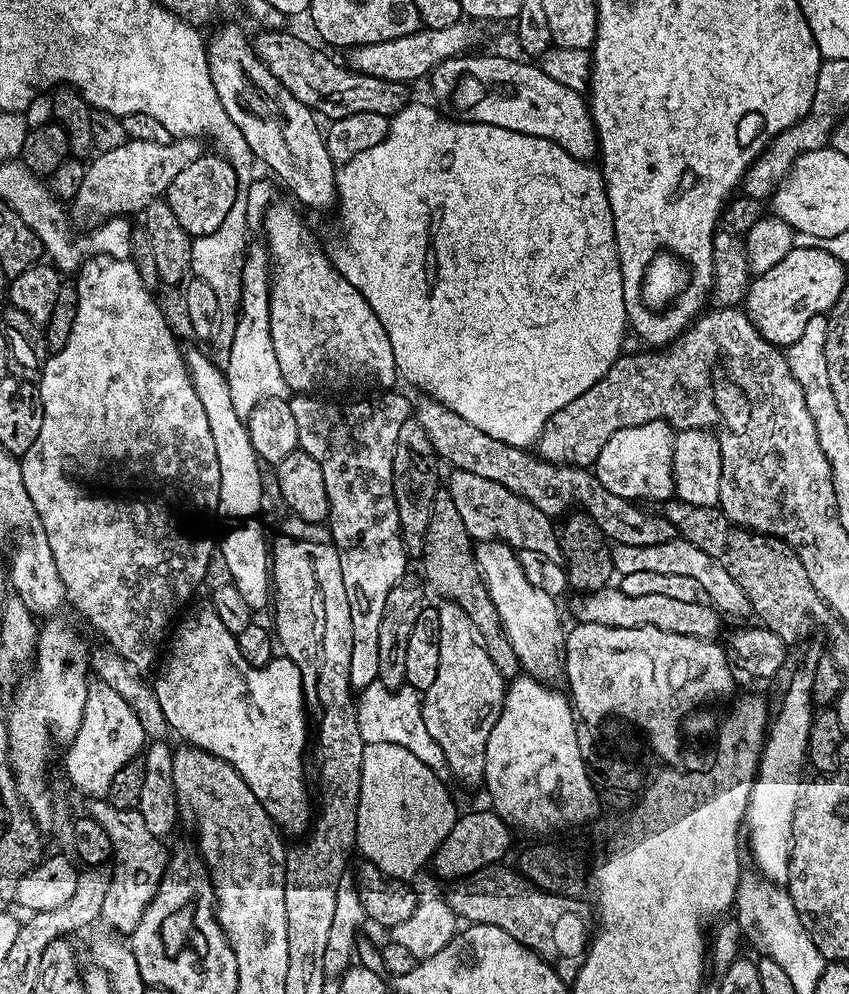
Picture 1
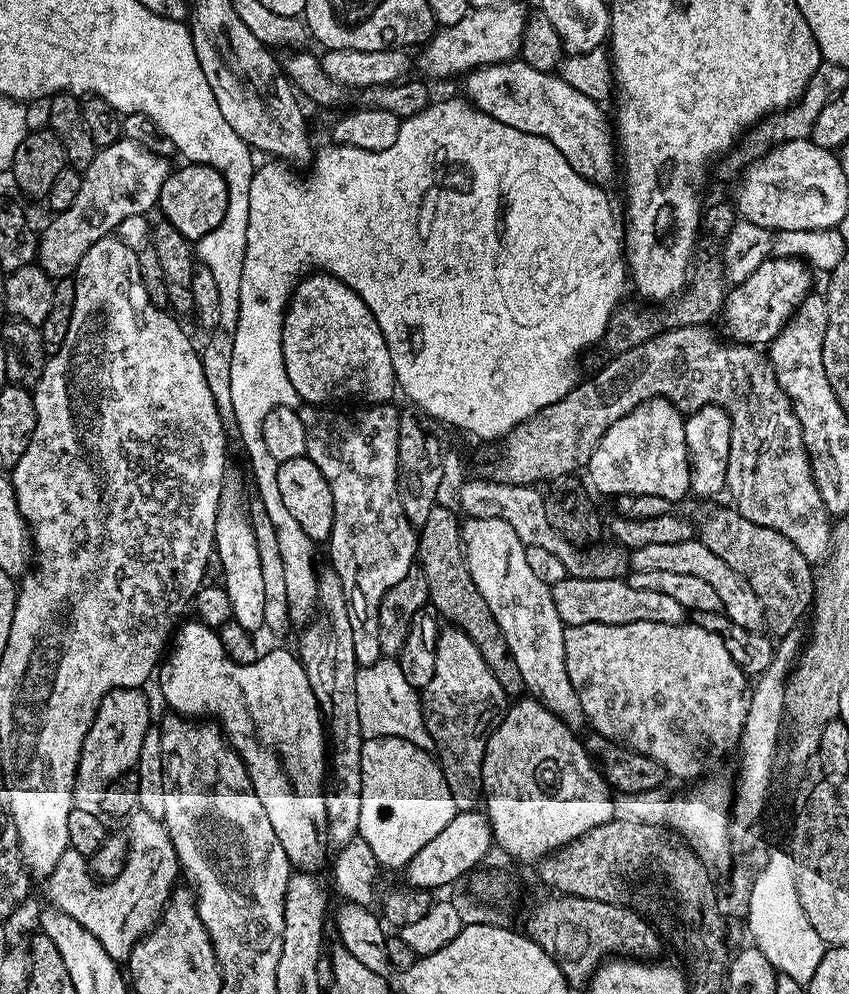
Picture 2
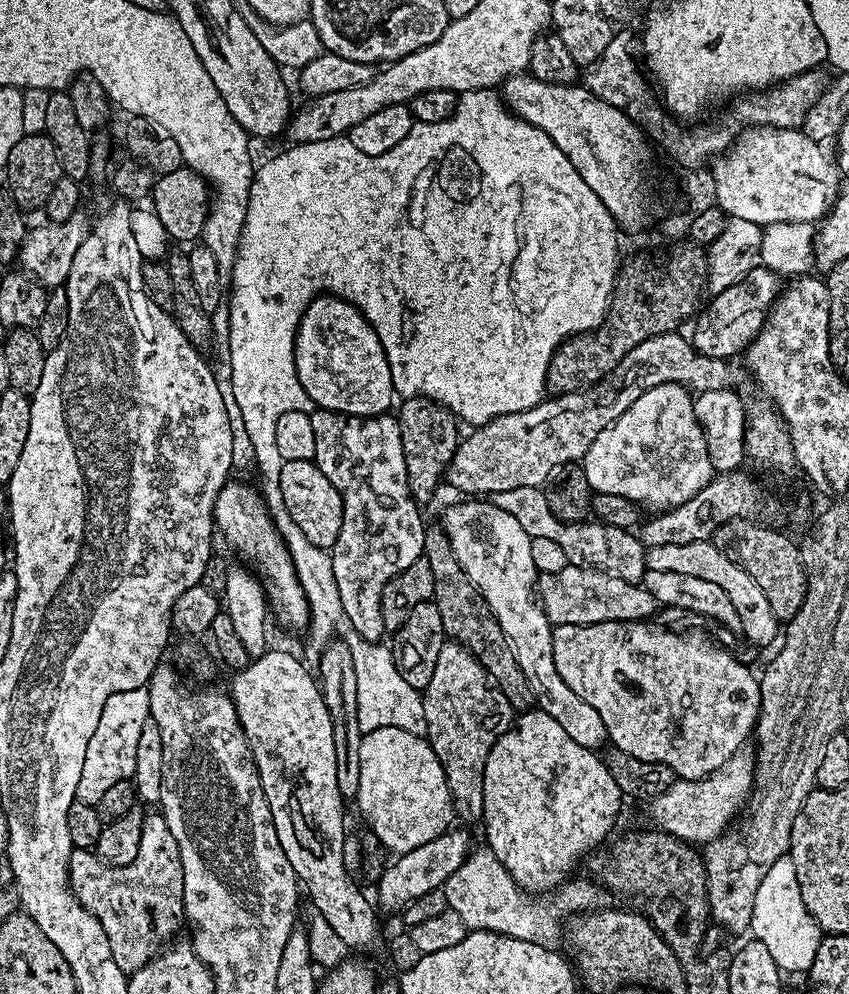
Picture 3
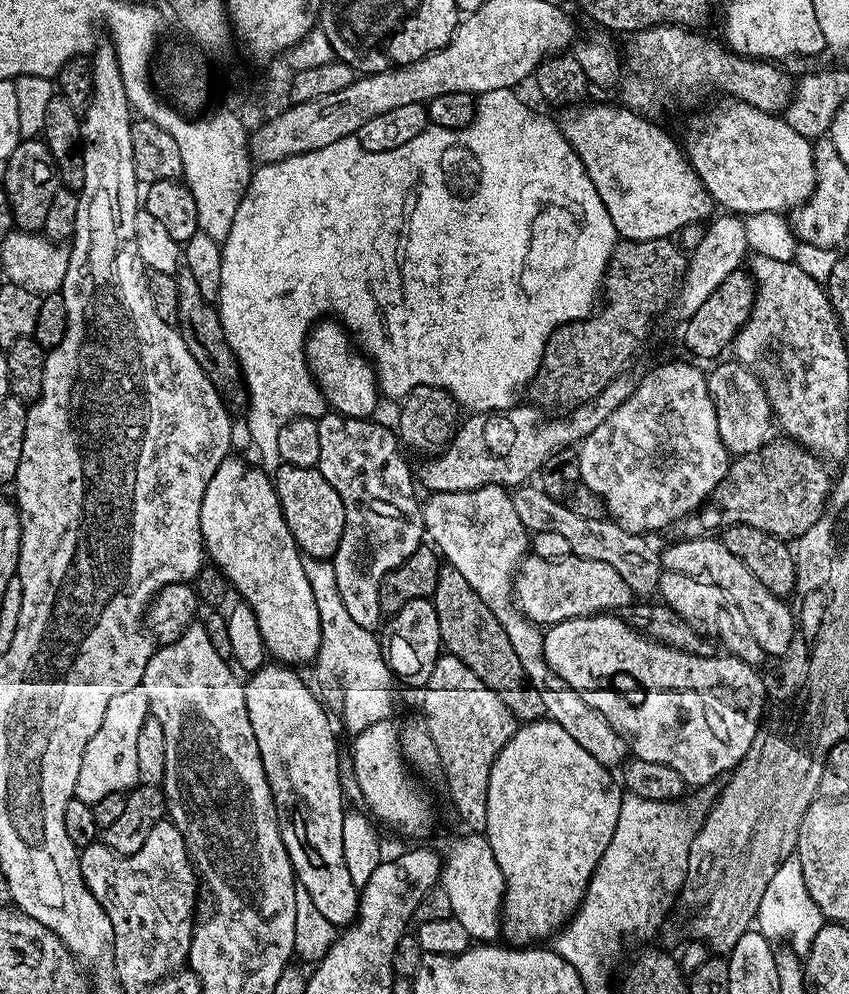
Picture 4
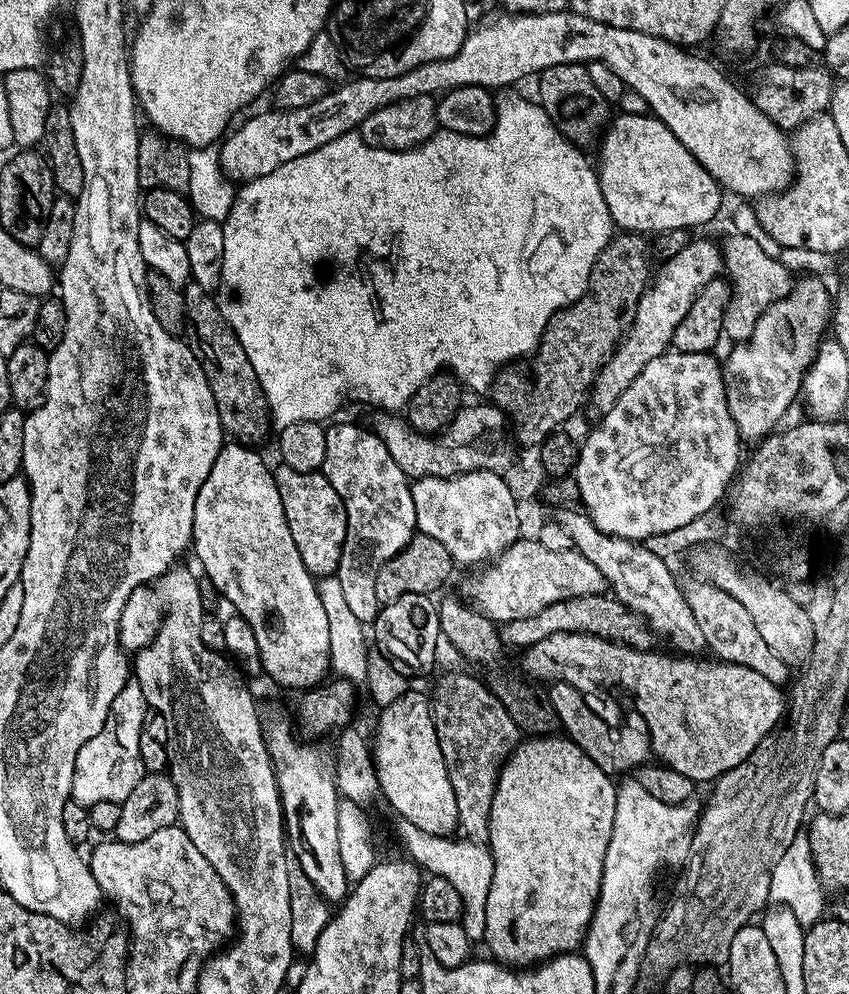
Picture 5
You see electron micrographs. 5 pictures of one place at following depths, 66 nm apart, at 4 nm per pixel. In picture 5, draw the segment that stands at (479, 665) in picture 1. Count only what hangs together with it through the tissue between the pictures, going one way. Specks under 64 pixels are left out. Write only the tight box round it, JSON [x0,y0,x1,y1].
[430,676,521,844]

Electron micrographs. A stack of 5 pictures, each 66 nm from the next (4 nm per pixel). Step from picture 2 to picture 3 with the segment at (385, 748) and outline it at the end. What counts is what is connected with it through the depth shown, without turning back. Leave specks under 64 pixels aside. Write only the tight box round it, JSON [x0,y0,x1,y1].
[354,726,453,854]

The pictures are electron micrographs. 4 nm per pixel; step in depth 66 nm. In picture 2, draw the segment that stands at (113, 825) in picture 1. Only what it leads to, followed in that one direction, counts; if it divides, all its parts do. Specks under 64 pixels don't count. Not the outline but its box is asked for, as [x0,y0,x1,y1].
[52,810,181,962]

